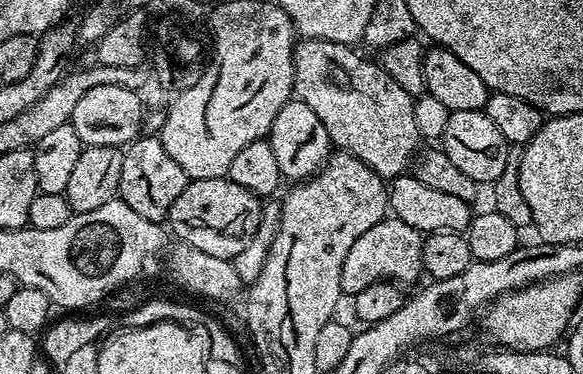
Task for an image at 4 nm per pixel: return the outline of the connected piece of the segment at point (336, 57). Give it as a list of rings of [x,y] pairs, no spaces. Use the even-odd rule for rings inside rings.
[[[308,37],[300,40],[293,55],[294,96],[304,101],[312,111],[317,111],[317,119],[321,119],[325,131],[331,137],[332,146],[354,154],[381,178],[404,176],[421,145],[417,123],[413,120],[415,97],[406,93],[379,63],[362,57],[357,50],[358,48],[350,45],[333,43],[325,39]]]

